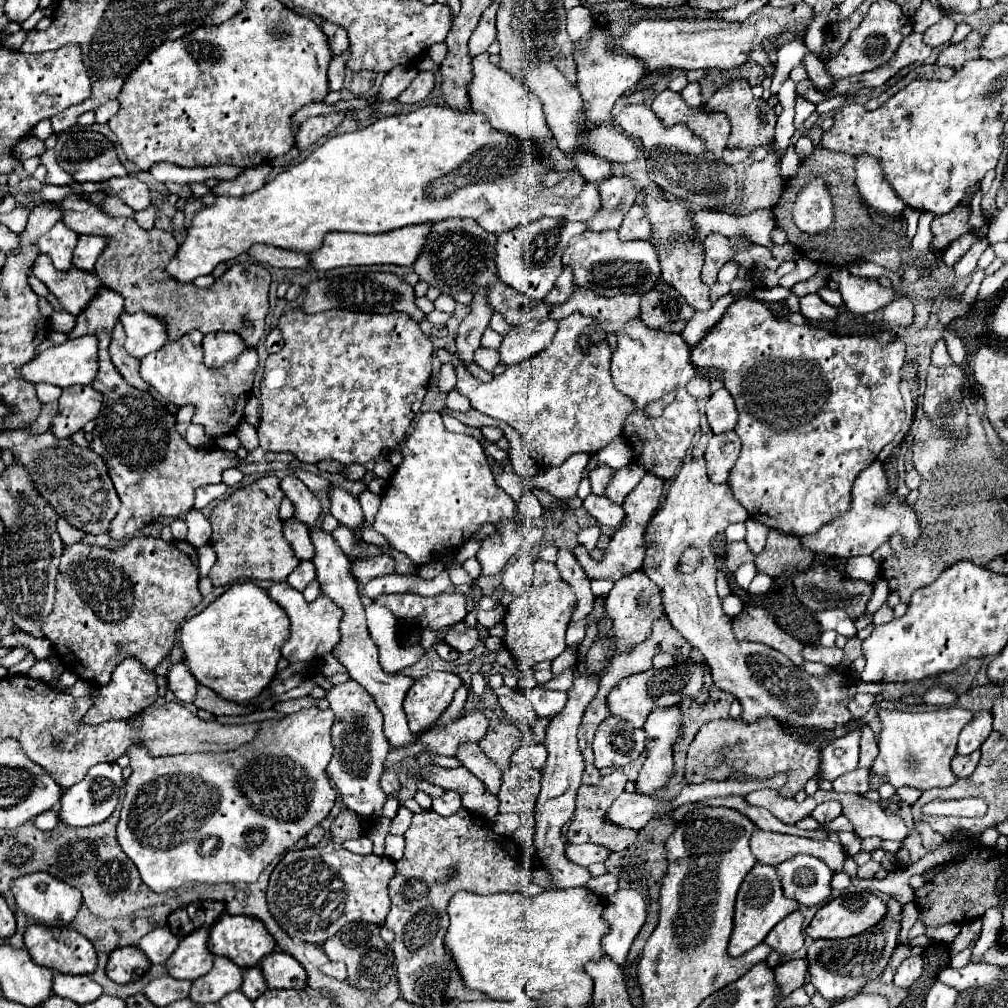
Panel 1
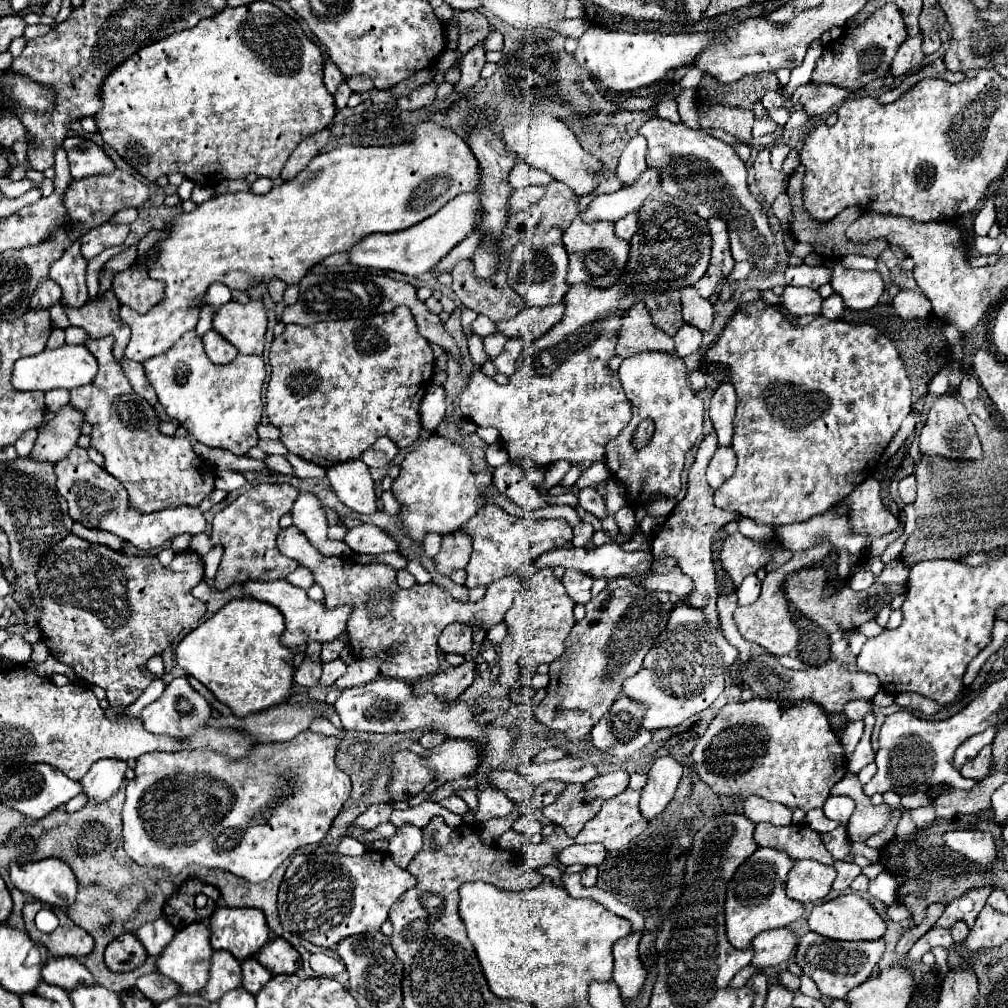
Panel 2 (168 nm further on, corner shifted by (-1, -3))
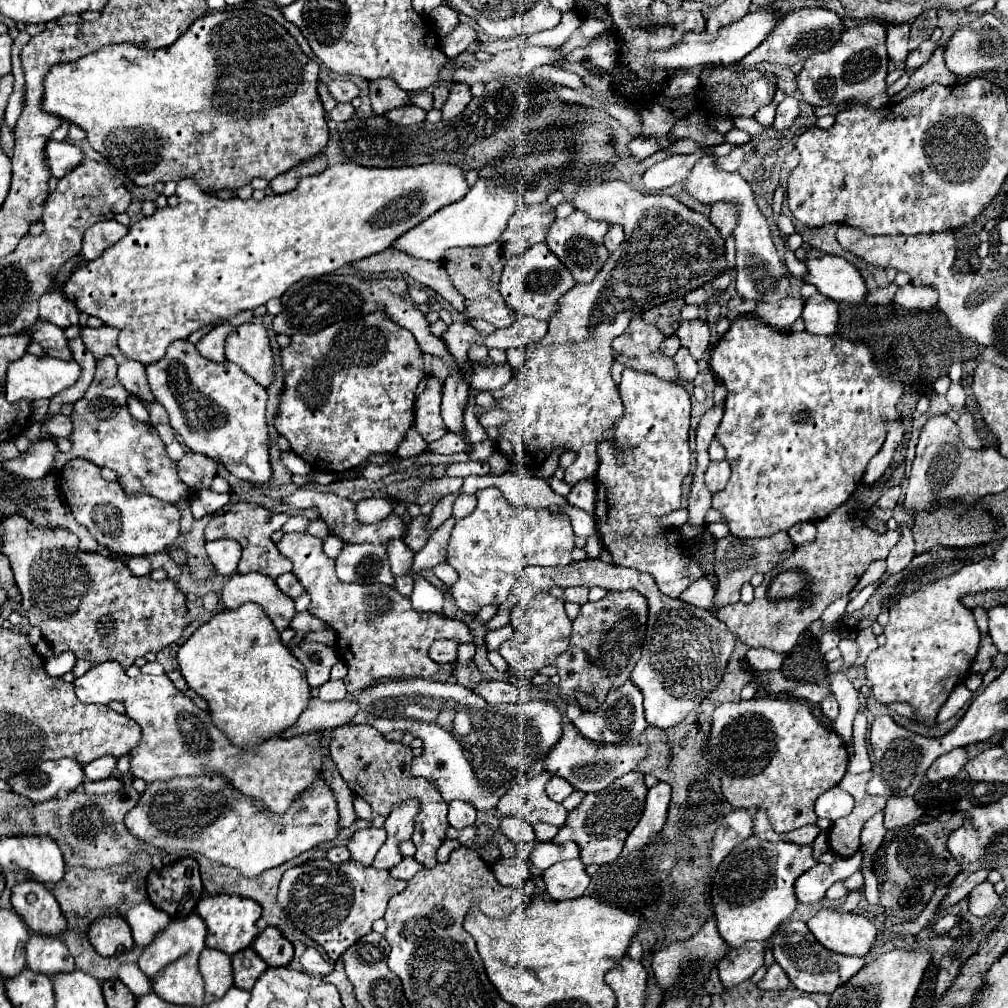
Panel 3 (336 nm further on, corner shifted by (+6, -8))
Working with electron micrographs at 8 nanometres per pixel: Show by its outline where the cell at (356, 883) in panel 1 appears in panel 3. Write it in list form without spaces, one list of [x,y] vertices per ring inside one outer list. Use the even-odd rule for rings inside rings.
[[[324,858],[288,868],[282,876],[276,902],[302,934],[320,944],[328,958],[338,960],[348,946],[372,932],[374,920],[384,916],[390,898],[400,894],[406,886],[408,882],[394,880],[388,870],[362,866],[352,859],[332,864]]]

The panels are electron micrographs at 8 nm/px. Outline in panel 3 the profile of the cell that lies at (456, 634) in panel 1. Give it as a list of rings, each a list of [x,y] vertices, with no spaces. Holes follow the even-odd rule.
[[[436,640],[430,646],[430,658],[438,664],[446,664],[446,662],[456,662],[456,650],[458,650],[458,642],[454,640]]]

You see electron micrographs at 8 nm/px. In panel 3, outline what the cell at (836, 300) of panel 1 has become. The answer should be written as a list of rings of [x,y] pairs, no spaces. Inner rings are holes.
[[[814,294],[806,300],[802,318],[806,322],[806,332],[830,336],[838,326],[838,304],[822,294]]]

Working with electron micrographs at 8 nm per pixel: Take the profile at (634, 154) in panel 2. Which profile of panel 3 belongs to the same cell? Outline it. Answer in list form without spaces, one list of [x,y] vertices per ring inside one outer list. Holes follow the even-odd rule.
[[[636,136],[630,144],[628,144],[628,152],[638,158],[644,160],[648,156],[652,156],[656,152],[656,140],[654,138],[644,138],[644,136]]]

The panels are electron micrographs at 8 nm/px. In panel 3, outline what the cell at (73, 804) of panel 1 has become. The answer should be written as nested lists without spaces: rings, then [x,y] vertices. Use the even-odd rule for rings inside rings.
[[[102,756],[84,766],[84,776],[90,782],[100,782],[114,774],[116,774],[116,758],[114,756]]]

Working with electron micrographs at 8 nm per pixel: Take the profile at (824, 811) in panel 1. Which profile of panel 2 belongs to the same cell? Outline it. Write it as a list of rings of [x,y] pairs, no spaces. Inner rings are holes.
[[[829,795],[823,805],[823,813],[839,823],[847,823],[853,809],[855,809],[855,801],[847,795]]]

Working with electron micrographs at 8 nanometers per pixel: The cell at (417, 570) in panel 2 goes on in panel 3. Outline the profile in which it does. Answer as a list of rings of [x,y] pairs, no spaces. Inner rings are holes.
[[[420,574],[412,576],[412,580],[414,580],[414,590],[412,590],[410,600],[412,600],[414,610],[418,610],[418,612],[442,612],[442,604],[444,604],[442,592]]]

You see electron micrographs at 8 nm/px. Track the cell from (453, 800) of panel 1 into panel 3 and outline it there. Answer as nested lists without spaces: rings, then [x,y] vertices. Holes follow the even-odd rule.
[[[452,800],[448,804],[448,822],[452,828],[466,828],[476,824],[476,808],[464,800]]]

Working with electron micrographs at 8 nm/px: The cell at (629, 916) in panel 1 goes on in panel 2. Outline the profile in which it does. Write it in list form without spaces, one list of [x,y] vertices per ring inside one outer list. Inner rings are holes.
[[[631,933],[619,939],[613,947],[613,957],[615,957],[613,981],[617,983],[625,1003],[633,1001],[639,995],[647,977],[647,969],[639,959],[639,941],[641,933]]]

